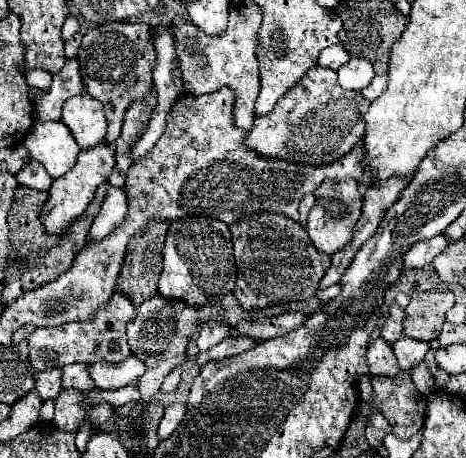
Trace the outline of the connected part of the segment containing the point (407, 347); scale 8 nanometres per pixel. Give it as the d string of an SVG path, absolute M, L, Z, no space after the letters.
M402 336L398 342L392 344L392 348L394 348L394 354L398 358L400 370L410 372L418 364L418 360L424 360L426 352L430 350L430 344Z

